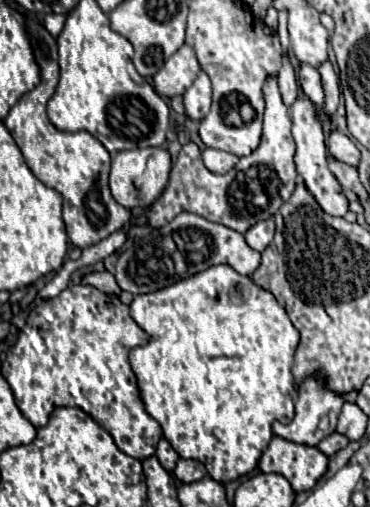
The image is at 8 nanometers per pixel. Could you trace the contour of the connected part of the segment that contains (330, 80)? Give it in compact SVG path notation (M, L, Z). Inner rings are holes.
M330 60L322 62L318 66L318 72L322 76L322 86L324 86L324 92L326 92L326 114L328 116L334 116L336 112L336 106L338 106L338 98L340 98L340 90L338 90L338 76L330 64Z

